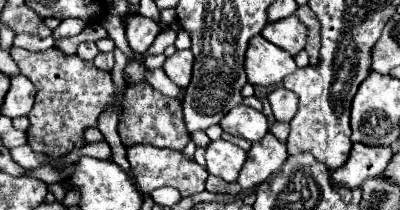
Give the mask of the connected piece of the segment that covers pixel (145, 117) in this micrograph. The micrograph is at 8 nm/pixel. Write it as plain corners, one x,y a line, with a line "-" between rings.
146,82
130,84
126,88
124,100
122,100
122,114
118,122
118,134
126,148
134,144
150,144
156,148
184,150
184,146
190,142
190,134
184,126
184,118
180,112
180,102
160,94
156,88
152,88

